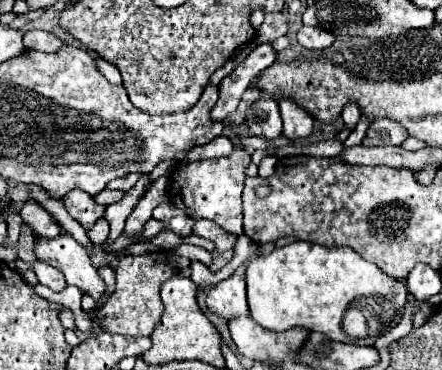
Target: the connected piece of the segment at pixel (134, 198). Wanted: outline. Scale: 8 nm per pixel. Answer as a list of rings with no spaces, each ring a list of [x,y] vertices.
[[[143,174],[143,176],[139,178],[139,182],[137,182],[129,192],[125,192],[125,196],[123,196],[117,204],[107,206],[105,218],[107,218],[109,224],[111,224],[111,236],[109,236],[109,242],[107,242],[107,244],[111,244],[111,242],[123,232],[123,224],[125,224],[127,216],[129,216],[131,210],[137,206],[137,202],[143,198],[143,194],[147,192],[149,184],[151,184],[149,174]]]

